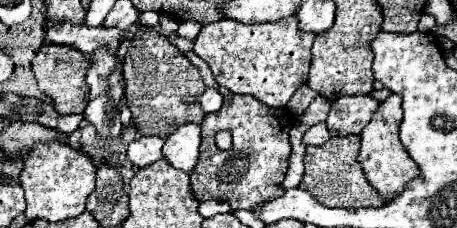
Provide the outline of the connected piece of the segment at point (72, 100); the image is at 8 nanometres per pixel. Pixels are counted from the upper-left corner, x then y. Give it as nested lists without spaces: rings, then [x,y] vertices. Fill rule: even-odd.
[[[46,44],[38,50],[32,62],[32,72],[36,76],[38,90],[54,100],[58,114],[82,114],[84,112],[88,104],[88,86],[84,82],[84,74],[88,66],[90,66],[90,58],[70,46]]]

